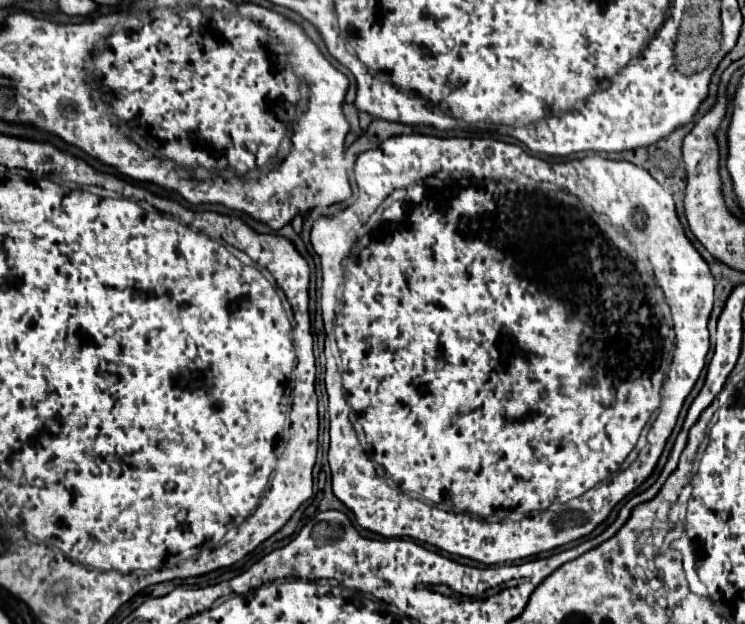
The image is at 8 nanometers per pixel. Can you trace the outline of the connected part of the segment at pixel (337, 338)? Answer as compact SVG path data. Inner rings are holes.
M401 134L401 136L391 136L391 138L387 138L379 148L367 150L367 152L359 154L359 158L357 158L357 162L355 162L355 182L357 182L357 188L359 188L357 200L355 200L353 204L349 204L347 208L343 208L341 212L337 212L335 216L319 216L317 222L313 224L313 230L311 230L311 244L313 244L313 250L321 256L321 268L323 268L321 310L323 310L323 322L325 322L325 334L327 334L327 340L325 340L325 358L327 358L325 386L327 386L327 394L329 394L329 418L331 418L331 432L329 432L329 434L331 434L331 444L329 444L329 454L327 454L327 456L329 456L329 466L331 466L331 474L333 474L333 492L335 492L335 496L337 496L347 508L353 510L353 514L355 514L359 526L363 526L363 528L367 528L367 530L371 530L371 532L377 532L377 534L381 534L381 536L385 536L385 538L403 538L403 536L409 536L409 538L413 538L413 540L433 544L433 546L437 546L437 548L441 548L441 550L445 550L445 552L449 552L449 554L457 554L457 556L463 556L463 558L471 558L471 560L477 560L477 562L483 562L483 564L486 565L521 560L521 558L527 558L528 556L533 556L533 554L545 552L545 550L553 550L553 548L563 546L563 544L567 544L567 542L573 542L573 540L577 540L577 538L581 538L581 536L587 536L597 524L601 524L601 522L609 516L611 508L613 508L619 500L623 500L631 490L635 490L635 488L653 472L653 468L655 468L655 464L657 464L657 460L659 460L659 456L661 456L661 452L663 452L663 448L665 448L665 442L667 442L667 438L669 438L669 434L671 434L671 430L673 430L673 426L675 426L675 416L679 416L681 406L683 406L687 394L689 394L691 388L695 386L695 382L697 382L697 378L699 378L699 374L701 374L701 370L703 370L703 366L705 366L705 356L707 356L707 352L709 352L707 320L709 320L709 314L711 314L711 308L713 308L713 274L711 274L707 262L703 260L703 256L697 252L697 248L695 248L695 246L691 244L691 240L687 238L685 228L683 228L683 224L681 224L681 220L679 220L679 214L677 214L673 196L671 196L667 190L663 190L663 186L659 186L659 182L657 182L647 170L643 170L643 168L639 168L639 166L635 166L635 164L631 164L631 162L617 162L617 160L607 160L607 158L601 158L601 156L595 156L595 158L593 158L593 156L587 156L587 158L583 158L583 160L562 162L547 161L541 160L541 158L537 158L537 156L533 154L529 154L529 152L521 148L519 144L493 140L493 138L436 137L425 134ZM437 172L459 172L459 174L463 174L465 178L449 176L449 174L433 176L433 174L437 174ZM527 181L531 181L533 184L537 184L537 186L527 188L527 186L513 184L513 182ZM493 186L495 186L495 190L497 190L497 194L499 194L499 200L493 198L493 194L495 194ZM539 188L547 188L547 192L543 192L543 202L535 202L535 198L531 198L531 194L535 194L535 190L539 190ZM543 212L549 212L549 218L543 218ZM631 242L635 242L635 246L643 246L643 248L641 248L641 254L643 254L651 264L649 262L643 262L643 260L639 260L639 258L635 256ZM655 284L659 286L659 292L661 292L661 294L655 292L655 288L657 288ZM671 352L673 352L673 362L671 362L673 374L667 374L667 378L665 378L665 372L669 370L669 356L671 356ZM661 384L663 384L663 398L661 398L661 406L659 406L659 388L661 388ZM371 386L375 386L375 406L371 406ZM657 406L659 406L659 414L657 414L653 426L649 428L649 434L647 434L647 442L649 442L649 444L647 444L647 448L639 454L639 460L633 462L629 468L617 472L615 478L613 478L609 484L601 484L601 486L593 488L593 486L595 486L597 482L601 482L609 472L615 472L615 470L621 468L621 462L623 462L623 460L627 458L627 454L633 450L633 446L635 446L635 442L637 442L637 438L639 438L639 434L641 434L641 428L645 426L645 422L649 420L651 412L653 412ZM351 410L355 412L355 416L359 418L359 422L361 422L361 426L363 426L363 430L365 430L365 434L367 434L367 442L369 442L369 446L373 448L373 460L375 460L375 464L381 466L381 468L385 470L387 478L391 478L391 480L395 482L393 486L387 484L387 478L385 478L385 476L379 476L379 474L377 474L373 460L369 458L369 454L367 454L367 452L363 450L363 446L359 444L359 438L357 438L357 432L355 432L355 426L353 426L353 420L351 420ZM497 508L517 510L519 514L527 514L527 512L535 512L535 514L531 514L531 516L527 516L527 518L523 518L523 520L519 520L519 522L513 522L509 520L509 518L499 520L499 522L487 520L491 514L497 512Z

